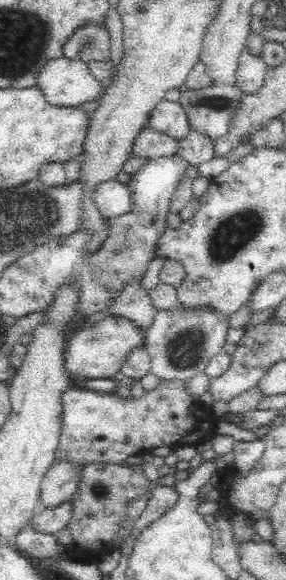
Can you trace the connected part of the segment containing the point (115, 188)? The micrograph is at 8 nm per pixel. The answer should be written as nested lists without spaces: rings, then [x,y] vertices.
[[[115,179],[99,182],[99,185],[95,186],[92,200],[97,211],[104,218],[114,218],[128,214],[132,206],[132,199],[127,186]]]

